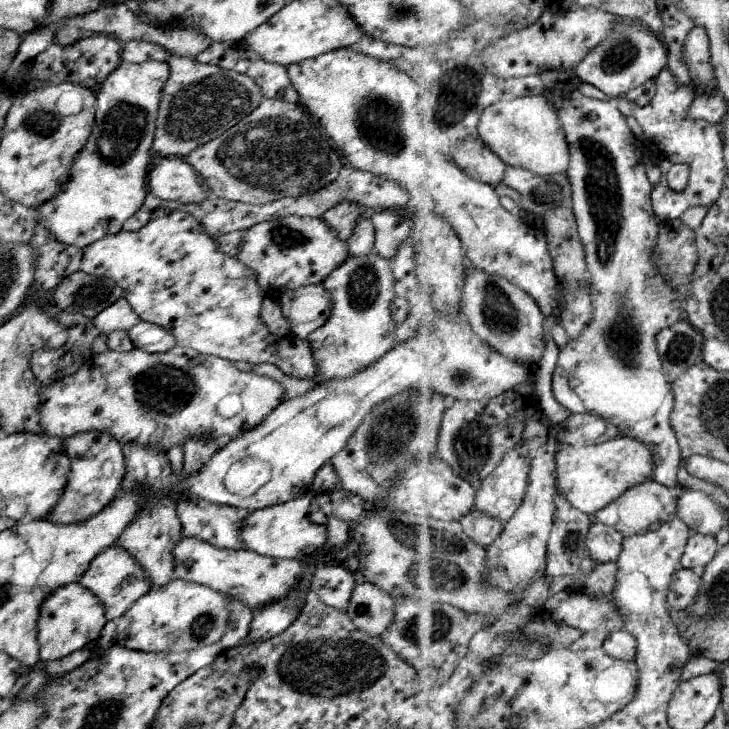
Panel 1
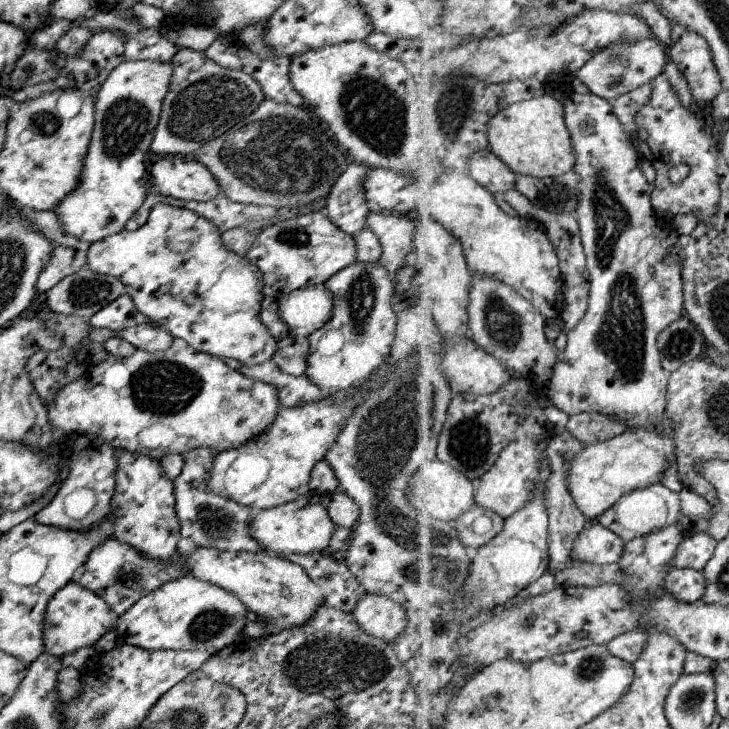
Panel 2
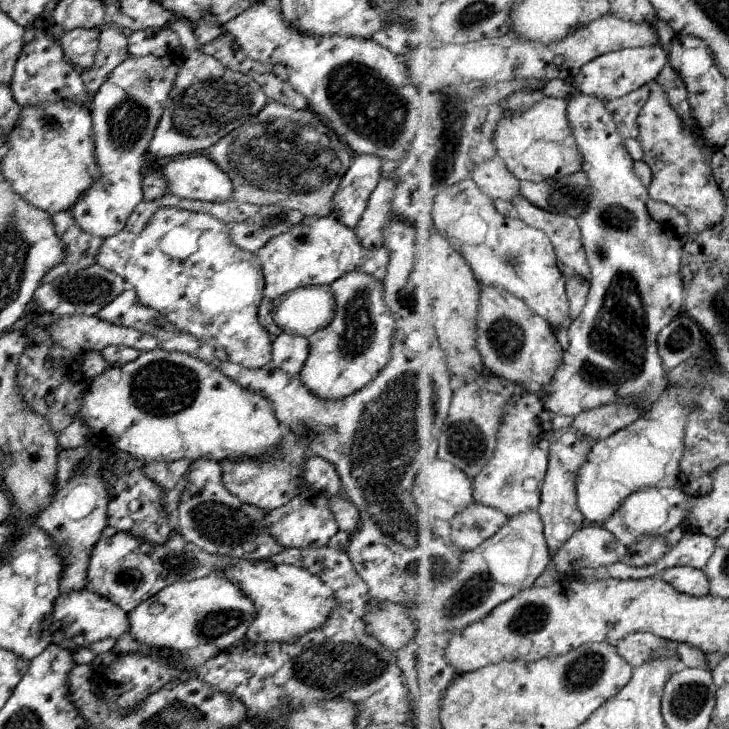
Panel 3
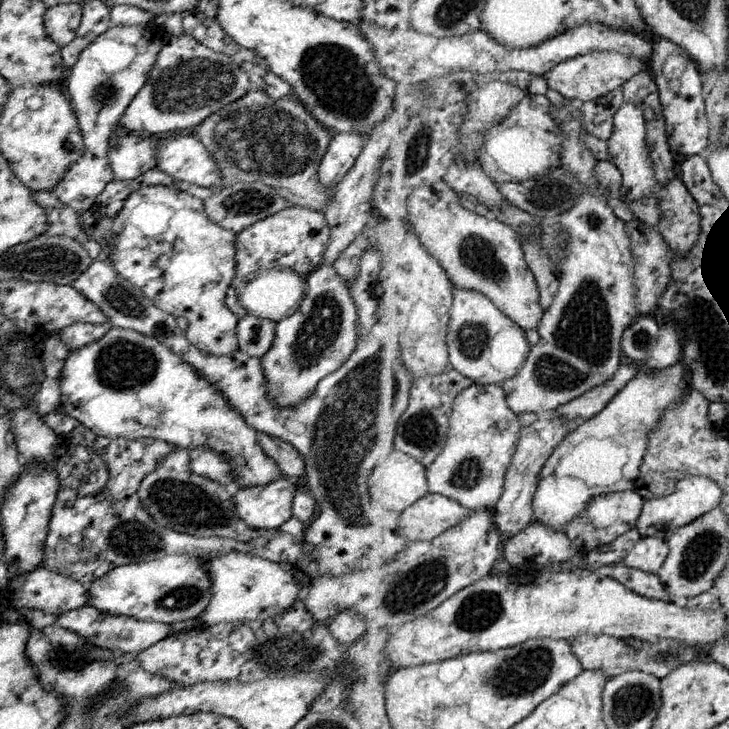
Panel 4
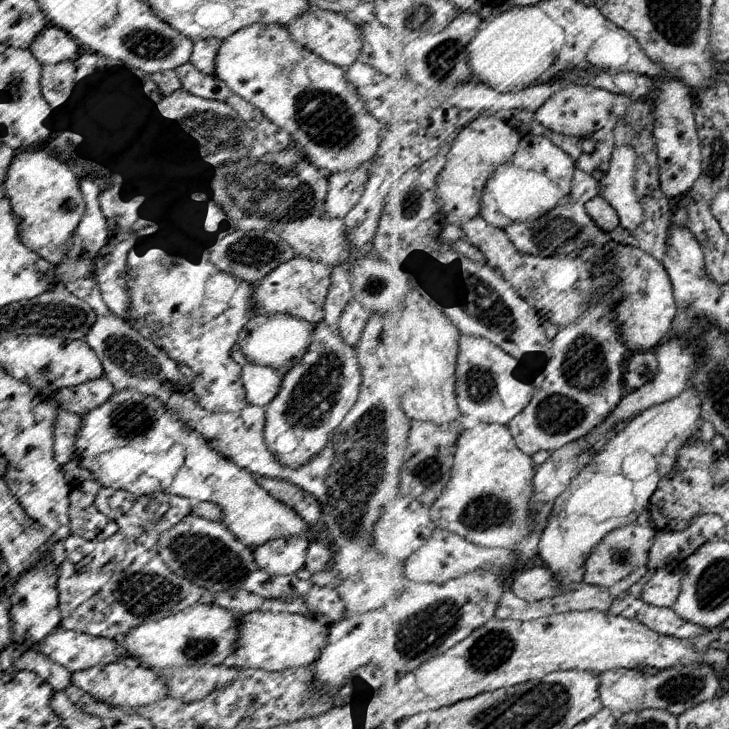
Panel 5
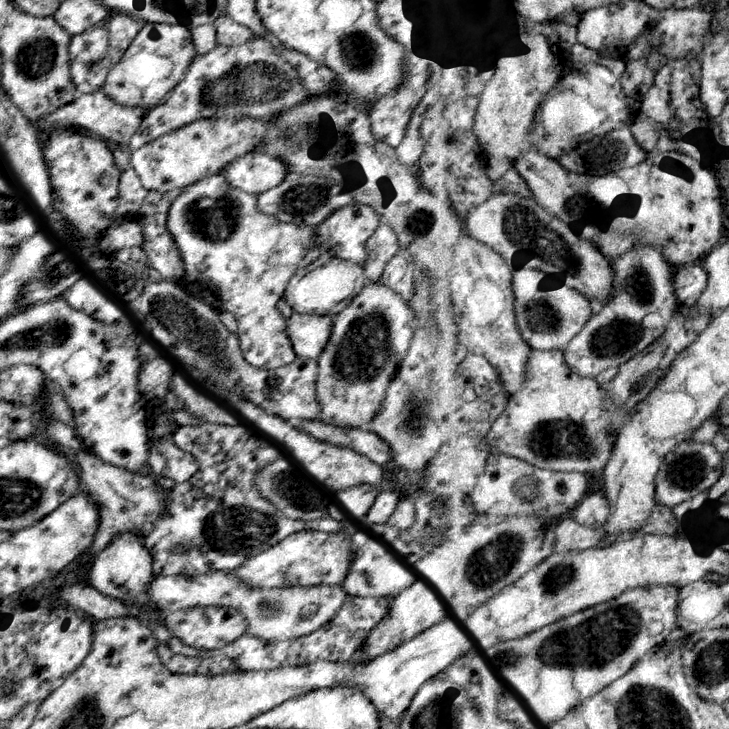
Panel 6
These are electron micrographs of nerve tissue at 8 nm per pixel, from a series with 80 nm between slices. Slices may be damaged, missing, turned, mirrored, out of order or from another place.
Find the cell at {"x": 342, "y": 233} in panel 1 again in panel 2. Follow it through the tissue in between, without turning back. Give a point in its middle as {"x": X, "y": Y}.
{"x": 346, "y": 206}

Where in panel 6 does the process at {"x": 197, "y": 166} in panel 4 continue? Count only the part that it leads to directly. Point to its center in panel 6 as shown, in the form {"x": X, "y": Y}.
{"x": 256, "y": 173}

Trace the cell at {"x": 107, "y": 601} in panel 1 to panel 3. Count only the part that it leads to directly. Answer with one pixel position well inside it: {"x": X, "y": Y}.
{"x": 128, "y": 570}

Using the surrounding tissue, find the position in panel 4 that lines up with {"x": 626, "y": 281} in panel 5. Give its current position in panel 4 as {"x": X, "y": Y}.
{"x": 626, "y": 246}

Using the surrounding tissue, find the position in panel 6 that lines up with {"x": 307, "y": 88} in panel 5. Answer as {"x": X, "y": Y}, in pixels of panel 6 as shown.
{"x": 343, "y": 27}

